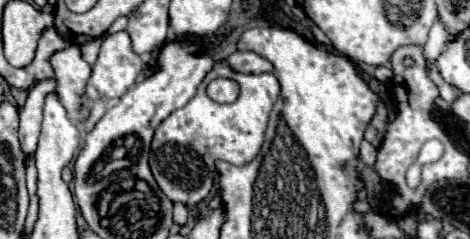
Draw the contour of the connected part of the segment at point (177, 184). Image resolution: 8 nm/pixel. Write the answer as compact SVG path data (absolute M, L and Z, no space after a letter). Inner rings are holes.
M216 62L198 86L196 96L180 110L174 110L158 128L150 150L150 168L160 190L172 200L188 208L202 202L216 176L216 160L230 164L248 164L262 148L264 132L268 126L268 114L276 102L280 84L274 74L236 74L228 70L226 62ZM214 78L228 78L238 82L240 94L232 104L218 104L208 98L206 86Z

